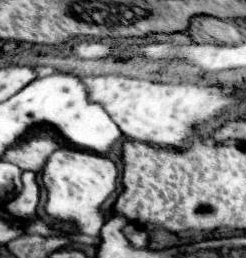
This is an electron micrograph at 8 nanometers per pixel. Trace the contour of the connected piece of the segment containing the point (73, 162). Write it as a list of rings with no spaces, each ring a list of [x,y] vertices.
[[[61,147],[51,153],[43,167],[43,183],[47,189],[47,215],[59,223],[73,223],[81,235],[99,237],[103,225],[101,205],[115,191],[113,165],[115,163],[103,155],[81,151],[75,147]]]

